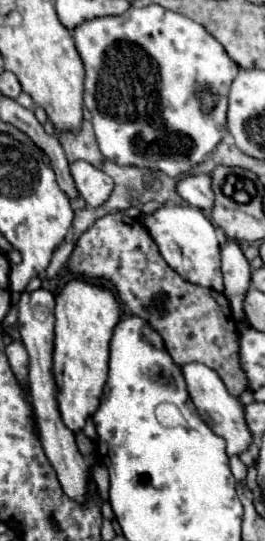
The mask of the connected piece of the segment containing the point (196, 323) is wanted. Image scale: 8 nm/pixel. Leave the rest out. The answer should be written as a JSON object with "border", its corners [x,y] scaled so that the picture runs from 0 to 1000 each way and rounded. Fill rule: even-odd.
{"border":[[[396,396],[321,425],[253,481],[253,499],[321,514],[389,514],[426,525],[449,555],[494,584],[540,588],[585,614],[608,617],[623,647],[668,677],[758,669],[811,684],[864,728],[902,732],[925,717],[925,695],[902,677],[894,606],[864,555],[811,536],[691,518],[600,470],[525,403],[472,396]]]}

